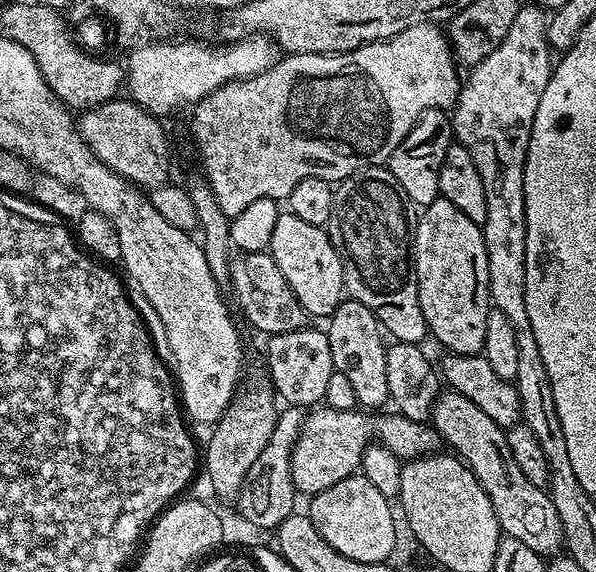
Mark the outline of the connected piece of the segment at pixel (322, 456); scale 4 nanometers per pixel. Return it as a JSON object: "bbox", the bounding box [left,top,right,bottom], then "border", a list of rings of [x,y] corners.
{"bbox":[291,404,441,496],"border":[[[326,404],[312,409],[303,419],[303,427],[291,453],[291,475],[296,491],[300,495],[314,496],[320,494],[325,488],[330,488],[332,484],[337,484],[337,480],[345,480],[362,467],[365,448],[374,442],[389,448],[389,452],[396,454],[400,460],[421,458],[424,454],[434,454],[440,449],[441,439],[434,426],[427,422],[414,422],[398,412],[383,413],[387,412],[364,412],[359,408],[338,410]]]}

